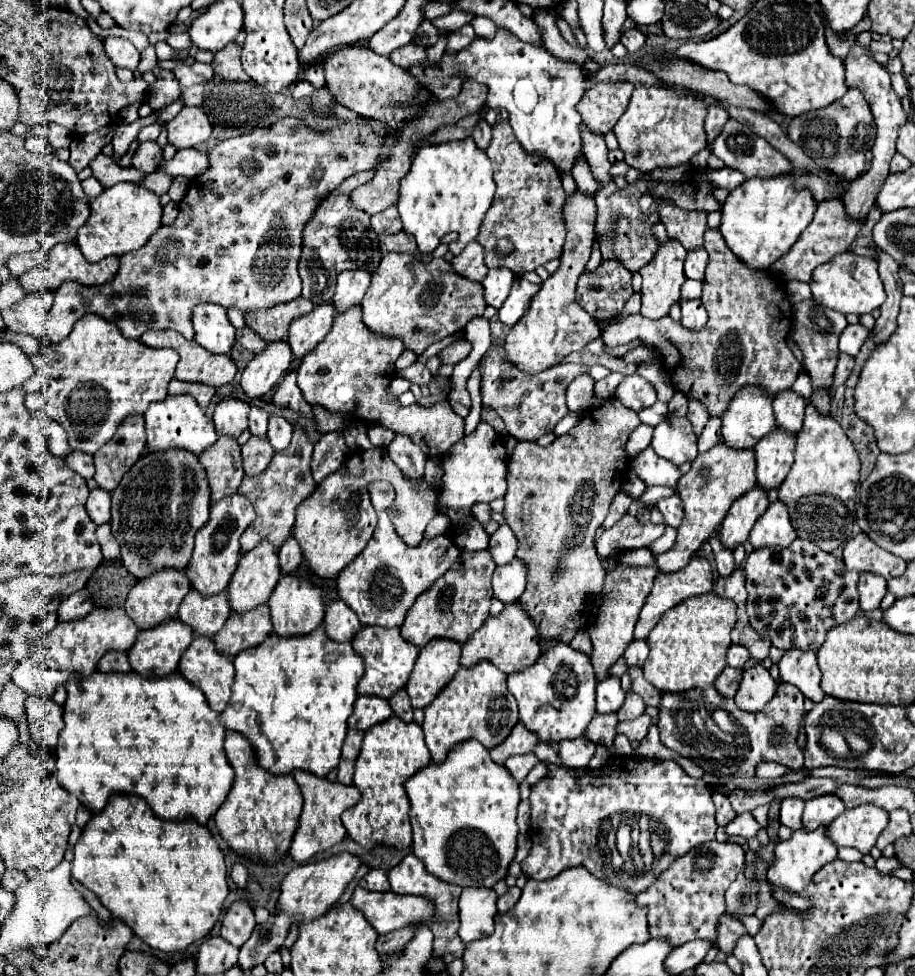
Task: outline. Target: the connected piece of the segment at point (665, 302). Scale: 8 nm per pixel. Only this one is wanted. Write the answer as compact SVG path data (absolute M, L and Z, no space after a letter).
M679 241L661 243L657 255L639 273L643 277L641 315L647 319L661 319L669 315L673 303L679 303L681 285L685 283L683 261L687 251Z

